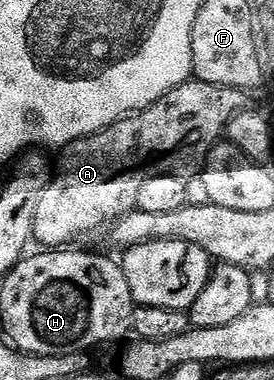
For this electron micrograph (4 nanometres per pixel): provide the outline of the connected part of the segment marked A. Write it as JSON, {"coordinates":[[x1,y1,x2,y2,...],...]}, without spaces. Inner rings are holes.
{"coordinates":[[188,80,183,82,177,88,173,88,161,100,157,100,151,106,146,106,134,114,129,114,125,118,119,119,111,126,107,126,104,130,99,130,96,134,90,134,88,138,79,138,76,142,71,143,66,147,63,158,63,163,58,163,57,173,48,181,46,188,41,192,41,200,37,208,37,216,35,217,35,236,34,241,40,242,40,247,43,248,67,248,75,242,78,238,83,238,86,234,91,234,94,230,99,230,110,227,112,224,119,221,132,210,137,207,137,195,141,192,142,186,145,185,145,180,149,180,153,176,161,176,162,174,177,174,180,176,190,175,192,172,198,171,203,165,203,161,209,156,209,152,217,143,224,137,229,120,234,114,241,110,248,109,249,102,247,102,248,95,237,88,225,88,224,86,214,86,208,82,200,82,198,80]]}

